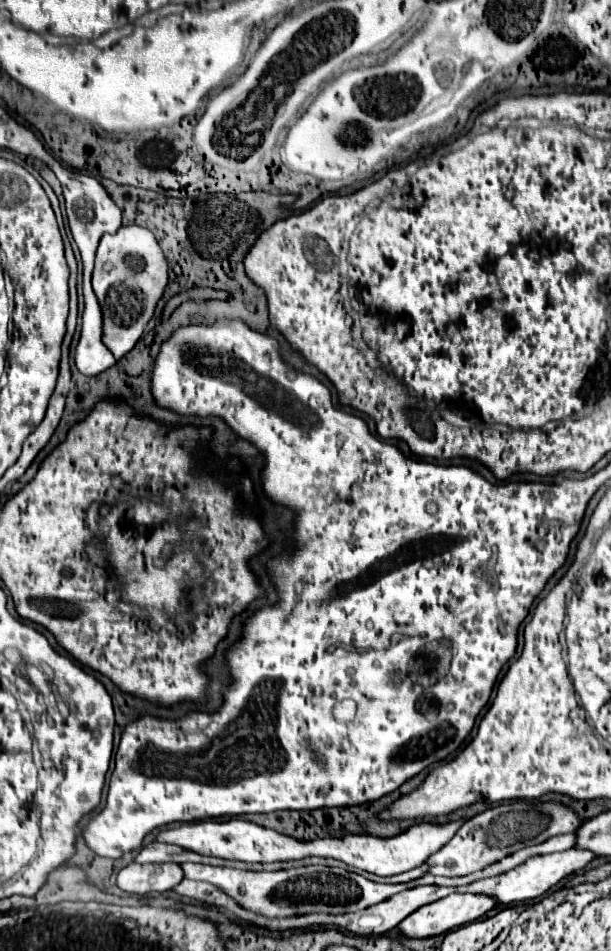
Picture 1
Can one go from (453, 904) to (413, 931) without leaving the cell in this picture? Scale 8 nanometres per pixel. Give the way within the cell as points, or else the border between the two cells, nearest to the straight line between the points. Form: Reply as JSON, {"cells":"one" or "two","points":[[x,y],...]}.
{"cells":"one","points":[[429,920]]}

